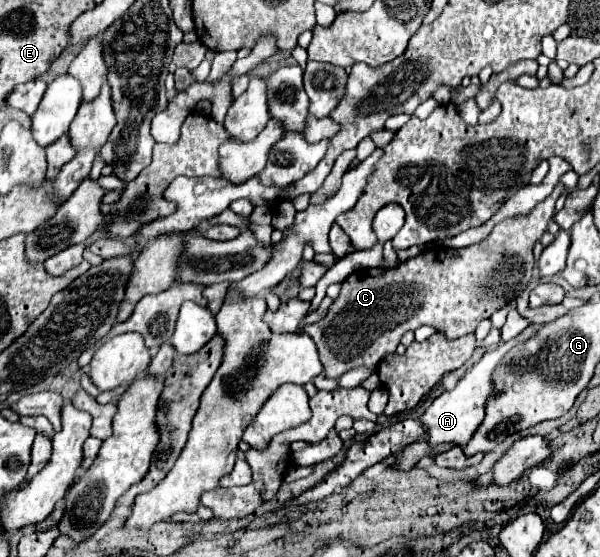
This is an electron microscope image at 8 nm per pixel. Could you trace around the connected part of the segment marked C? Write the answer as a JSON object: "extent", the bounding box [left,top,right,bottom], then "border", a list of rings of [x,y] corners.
{"extent":[303,185,570,379],"border":[[[557,185],[527,217],[505,219],[479,245],[425,251],[397,265],[397,269],[361,269],[349,275],[327,315],[319,323],[303,325],[303,331],[319,349],[323,375],[337,379],[355,367],[375,369],[383,355],[395,353],[407,331],[421,325],[431,325],[449,339],[473,333],[479,321],[491,317],[493,311],[519,297],[527,287],[535,265],[533,247],[555,213],[555,201],[570,192]]]}

